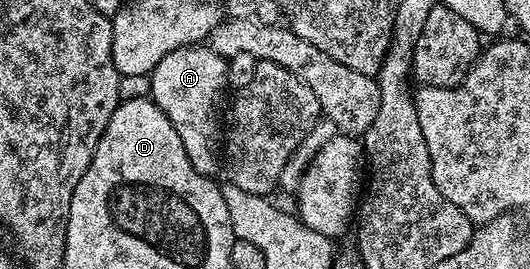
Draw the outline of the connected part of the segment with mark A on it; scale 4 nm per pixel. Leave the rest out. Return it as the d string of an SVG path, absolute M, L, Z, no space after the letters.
M208 45L179 47L158 61L156 68L150 72L150 78L150 98L174 125L186 149L186 157L190 157L190 165L200 175L215 176L216 166L219 168L222 163L222 155L218 150L222 143L220 98L224 91L229 90L228 60L214 53Z

